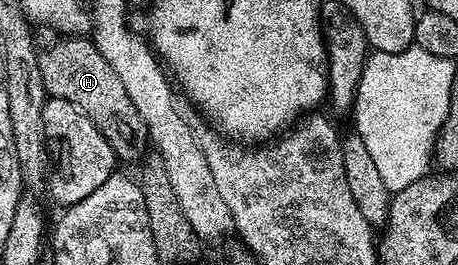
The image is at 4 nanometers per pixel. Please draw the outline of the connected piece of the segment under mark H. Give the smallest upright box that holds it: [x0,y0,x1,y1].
[39,35,148,162]

